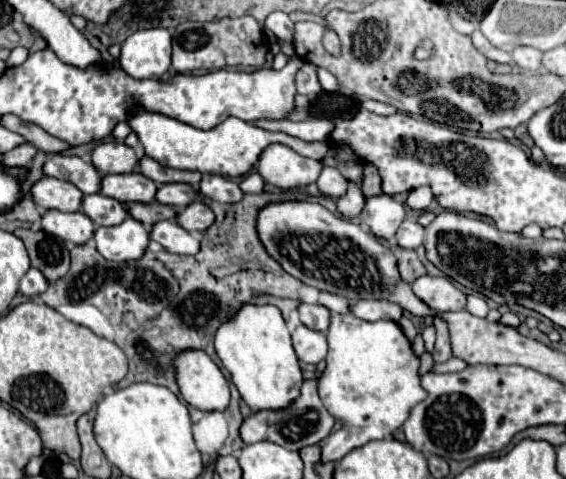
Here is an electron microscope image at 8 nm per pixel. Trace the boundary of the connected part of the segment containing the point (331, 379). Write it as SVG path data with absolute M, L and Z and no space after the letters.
M331 313L325 335L329 353L325 357L327 367L319 377L319 397L343 427L327 437L321 455L323 461L339 461L367 441L391 437L391 433L407 421L411 407L427 399L427 391L421 387L419 357L395 321L369 323L353 313Z

